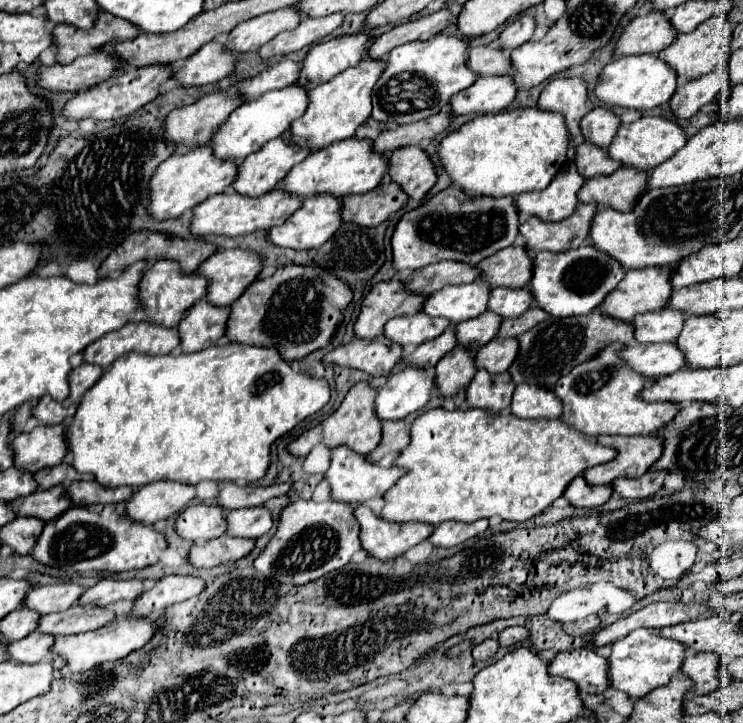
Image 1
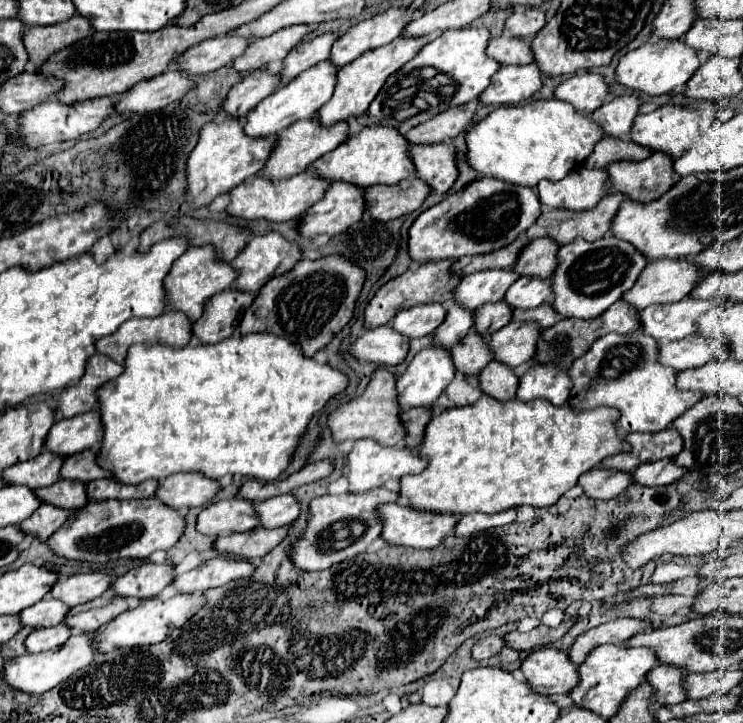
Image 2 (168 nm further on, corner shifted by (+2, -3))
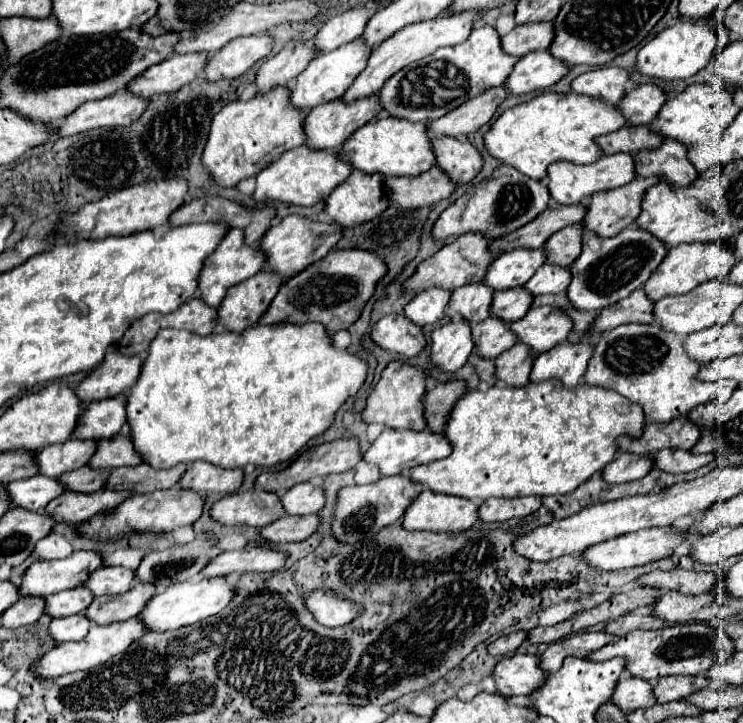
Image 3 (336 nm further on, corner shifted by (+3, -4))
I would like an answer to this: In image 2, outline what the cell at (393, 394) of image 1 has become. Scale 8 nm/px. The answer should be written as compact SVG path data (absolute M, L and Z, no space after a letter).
M440 345L422 349L412 359L406 373L396 381L400 407L408 409L432 405L454 379L454 375L456 367L452 363L450 349Z

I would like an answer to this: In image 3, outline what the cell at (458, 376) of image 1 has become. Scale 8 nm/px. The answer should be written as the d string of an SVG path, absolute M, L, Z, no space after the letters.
M489 316L481 324L475 324L471 332L473 332L477 354L489 360L497 358L501 352L509 350L517 342L513 340L513 332L509 332L509 326L495 316Z

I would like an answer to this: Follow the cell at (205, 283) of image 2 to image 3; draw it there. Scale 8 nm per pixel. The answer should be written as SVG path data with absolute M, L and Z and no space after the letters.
M231 228L231 230L223 236L223 240L217 244L217 248L213 250L213 254L209 254L209 256L205 258L205 264L203 264L201 274L199 274L199 298L201 298L207 306L217 308L217 306L221 304L225 292L227 292L231 286L235 286L235 284L239 284L239 282L243 282L243 280L255 276L255 274L261 270L263 262L265 262L265 256L263 256L257 248L247 246L247 244L241 240L241 232L237 232L237 228Z

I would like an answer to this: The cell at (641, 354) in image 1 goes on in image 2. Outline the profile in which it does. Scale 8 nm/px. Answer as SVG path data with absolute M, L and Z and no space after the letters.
M690 335L682 341L670 341L660 345L660 363L682 371L702 367L706 361L718 359L724 353L726 347L722 347L722 343L714 343L714 339L706 339L700 335Z

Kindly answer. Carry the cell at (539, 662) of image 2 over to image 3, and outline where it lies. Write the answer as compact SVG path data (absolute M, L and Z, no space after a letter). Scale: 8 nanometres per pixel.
M515 654L501 660L495 666L497 692L503 696L515 694L533 694L545 684L547 672L541 668L539 658L533 654Z

